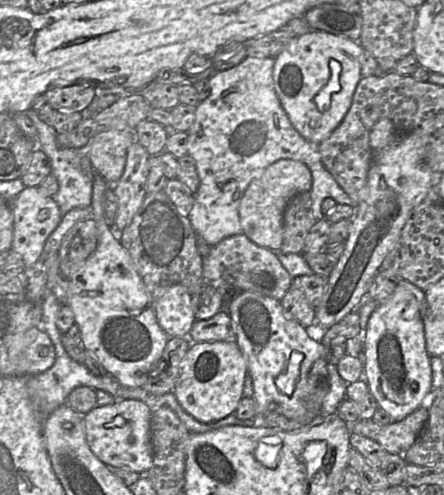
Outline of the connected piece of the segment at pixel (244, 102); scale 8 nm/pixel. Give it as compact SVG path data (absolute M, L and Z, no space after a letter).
M247 57L238 65L213 74L209 78L210 94L196 106L195 120L187 132L188 155L194 159L200 179L194 206L188 218L196 234L211 247L225 238L243 233L239 205L248 185L261 176L268 166L281 159L300 161L310 169L312 187L309 192L316 220L324 217L321 204L325 198L332 198L338 204L352 205L350 197L323 165L319 145L301 136L282 108L273 80L274 59Z

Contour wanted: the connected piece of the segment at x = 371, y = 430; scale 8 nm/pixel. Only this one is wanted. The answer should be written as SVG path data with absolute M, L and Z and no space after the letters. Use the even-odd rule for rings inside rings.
M425 403L403 420L387 426L378 426L372 420L347 424L350 433L356 433L379 443L388 453L403 455L417 440L428 421Z

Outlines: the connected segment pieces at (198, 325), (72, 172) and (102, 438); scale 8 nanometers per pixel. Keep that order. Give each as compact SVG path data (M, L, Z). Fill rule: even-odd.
M219 311L208 320L195 320L188 334L193 342L236 342L233 322L226 311Z
M30 108L25 111L37 129L36 146L41 149L51 162L51 174L58 181L59 189L52 196L57 203L62 216L73 208L89 207L92 202L92 180L94 169L88 156L88 145L82 148L61 148L57 144L57 132L51 126L43 122L38 112Z
M135 399L95 406L83 419L86 441L95 456L109 468L122 468L145 475L153 464L151 415L150 408Z

